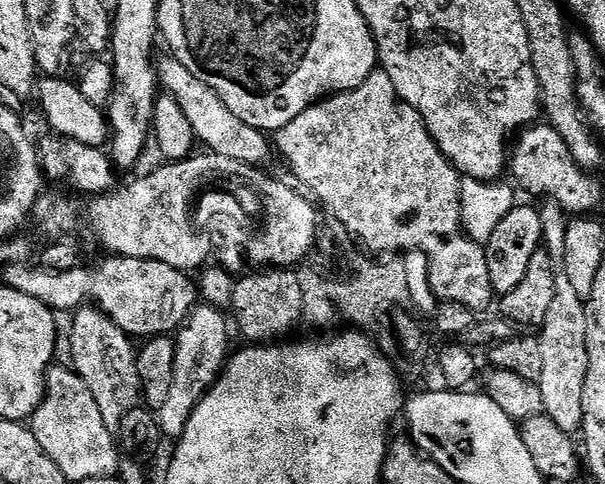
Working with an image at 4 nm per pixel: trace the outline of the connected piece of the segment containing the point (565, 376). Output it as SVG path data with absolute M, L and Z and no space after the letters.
M564 272L555 276L555 300L539 327L543 348L543 376L540 388L543 392L544 413L570 432L581 429L583 420L583 384L587 380L587 316L585 303L575 292Z

